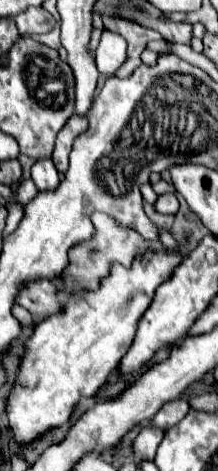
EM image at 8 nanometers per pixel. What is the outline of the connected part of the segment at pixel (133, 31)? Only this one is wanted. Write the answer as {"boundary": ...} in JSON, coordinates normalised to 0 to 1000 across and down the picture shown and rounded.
{"boundary":[[[477,36],[477,62],[550,70],[578,87],[587,87],[587,121],[569,130],[569,138],[541,146],[541,163],[587,163],[624,142],[642,142],[651,134],[642,113],[661,108],[661,96],[697,83],[743,83],[743,74],[706,62],[651,57],[615,45],[578,45],[578,40],[505,40]]]}

